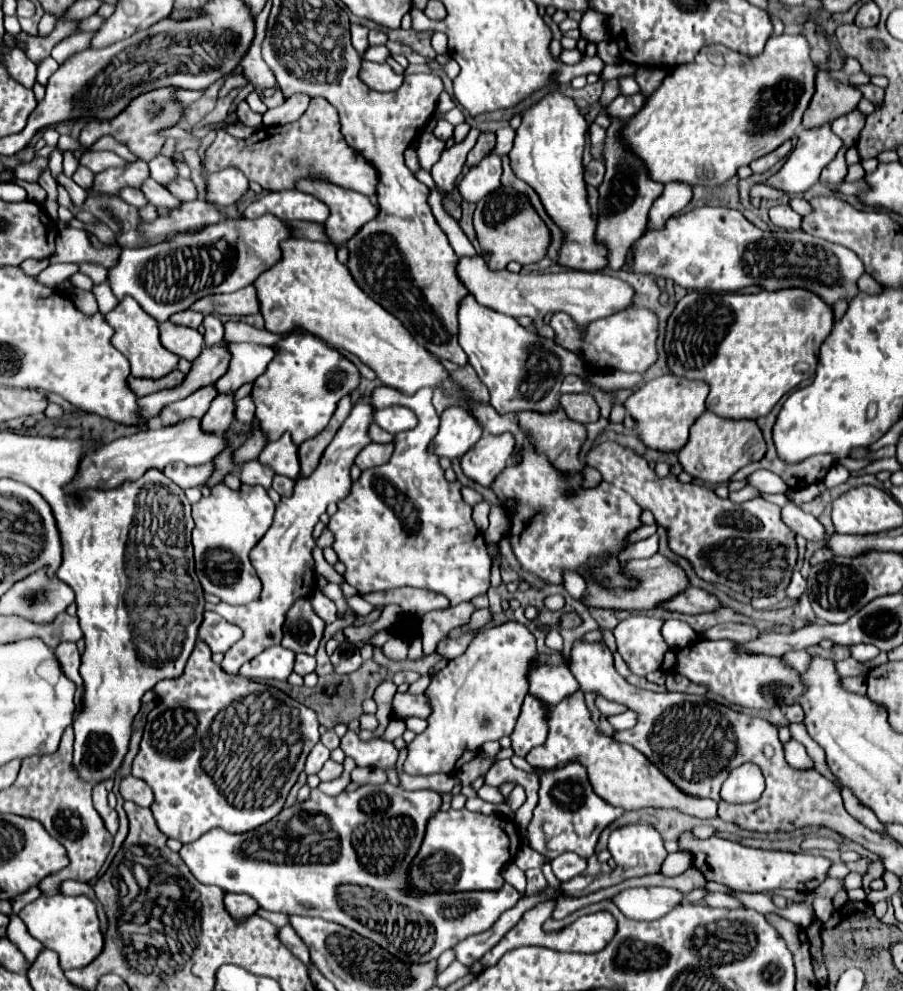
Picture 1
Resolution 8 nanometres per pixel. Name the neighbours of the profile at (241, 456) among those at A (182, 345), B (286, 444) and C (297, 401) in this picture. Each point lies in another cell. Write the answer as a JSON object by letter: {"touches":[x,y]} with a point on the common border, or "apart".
{"A":"apart","B":{"touches":[262,450]},"C":{"touches":[261,428]}}

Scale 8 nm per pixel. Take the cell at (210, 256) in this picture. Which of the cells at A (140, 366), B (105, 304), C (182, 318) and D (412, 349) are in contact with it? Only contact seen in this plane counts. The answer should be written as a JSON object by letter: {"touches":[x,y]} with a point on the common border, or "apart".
{"A":{"touches":[141,307]},"B":{"touches":[112,291]},"C":{"touches":[178,312]},"D":{"touches":[275,262]}}

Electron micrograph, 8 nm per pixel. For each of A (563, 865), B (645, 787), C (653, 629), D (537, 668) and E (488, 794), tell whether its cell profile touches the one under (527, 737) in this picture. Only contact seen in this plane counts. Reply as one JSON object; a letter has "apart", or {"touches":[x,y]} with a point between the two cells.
{"A":"apart","B":{"touches":[546,735]},"C":"apart","D":{"touches":[537,698]},"E":"apart"}

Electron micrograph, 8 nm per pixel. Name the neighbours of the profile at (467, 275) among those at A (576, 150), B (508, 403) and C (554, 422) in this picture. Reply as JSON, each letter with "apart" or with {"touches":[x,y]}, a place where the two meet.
{"A":{"touches":[583,271]},"B":{"touches":[491,308]},"C":"apart"}

